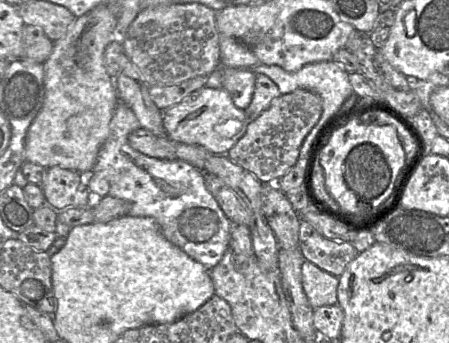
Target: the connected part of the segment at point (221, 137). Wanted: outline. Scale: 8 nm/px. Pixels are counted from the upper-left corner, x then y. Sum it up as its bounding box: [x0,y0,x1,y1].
[163,87,248,155]

